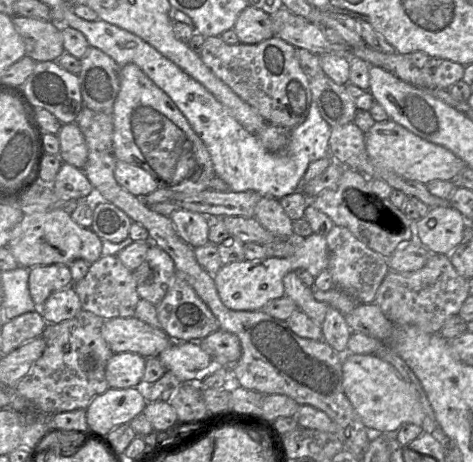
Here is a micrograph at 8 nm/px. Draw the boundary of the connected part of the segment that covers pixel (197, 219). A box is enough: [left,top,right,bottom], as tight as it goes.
[169,208,209,248]

